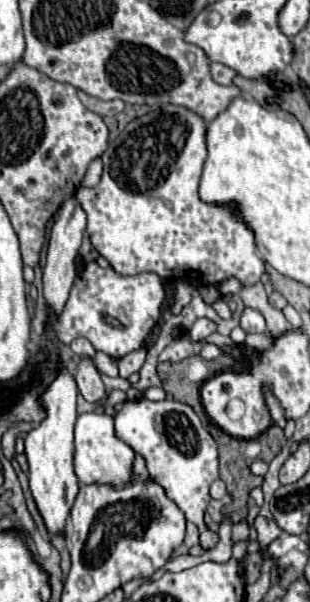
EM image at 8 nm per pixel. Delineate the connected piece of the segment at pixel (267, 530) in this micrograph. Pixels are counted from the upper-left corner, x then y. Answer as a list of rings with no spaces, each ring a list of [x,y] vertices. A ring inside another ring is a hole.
[[[258,516],[258,518],[254,520],[254,526],[256,526],[256,530],[258,530],[258,542],[260,542],[262,550],[268,550],[268,546],[270,546],[276,538],[280,538],[280,534],[282,534],[280,526],[278,526],[274,520],[266,520],[264,516]]]

